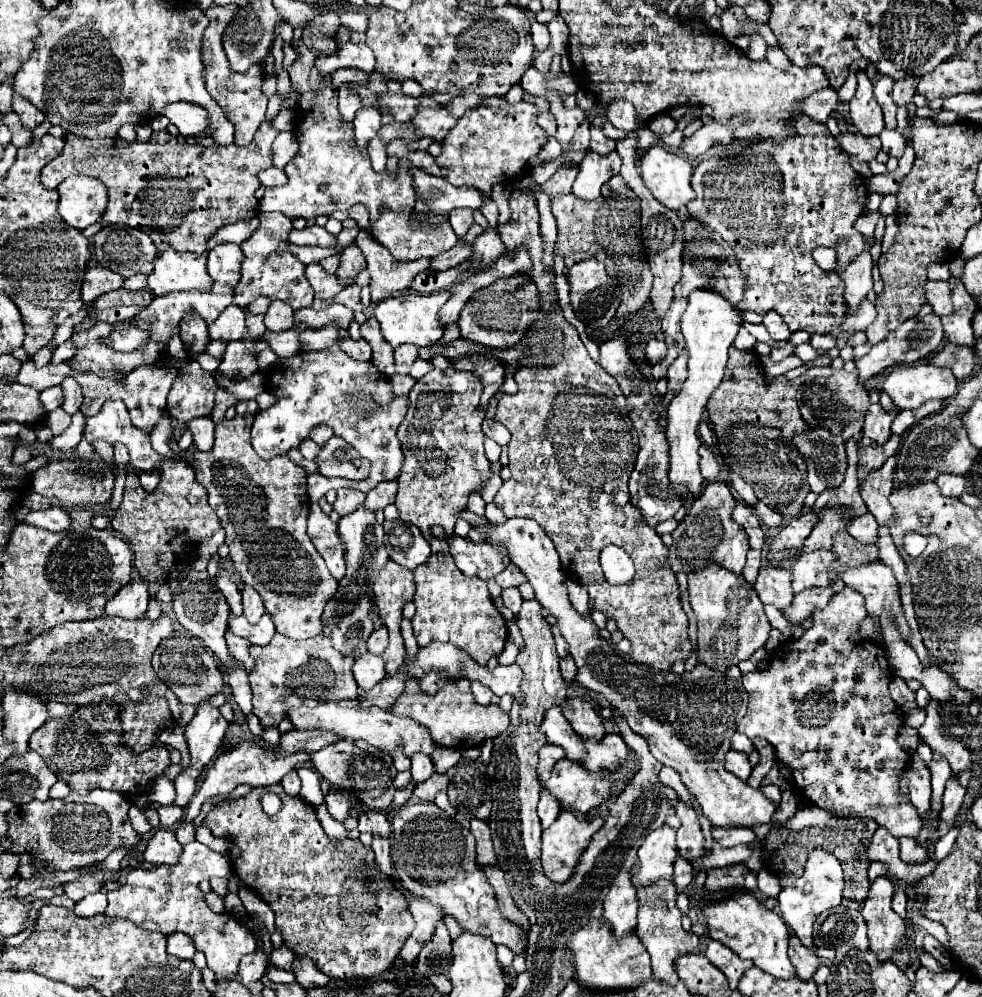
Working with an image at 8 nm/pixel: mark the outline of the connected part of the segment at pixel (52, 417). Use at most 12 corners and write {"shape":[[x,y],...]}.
{"shape":[[61,407],[47,414],[46,425],[58,435],[71,423]]}

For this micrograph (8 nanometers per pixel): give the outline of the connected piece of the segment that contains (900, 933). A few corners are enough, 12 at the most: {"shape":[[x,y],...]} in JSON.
{"shape":[[886,877],[870,885],[862,915],[870,951],[892,961],[906,923],[892,907]]}

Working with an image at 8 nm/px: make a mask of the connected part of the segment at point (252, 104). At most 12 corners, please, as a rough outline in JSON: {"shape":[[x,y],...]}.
{"shape":[[212,5],[202,39],[206,89],[248,145],[266,119],[262,63],[230,69],[222,35],[238,5]]}

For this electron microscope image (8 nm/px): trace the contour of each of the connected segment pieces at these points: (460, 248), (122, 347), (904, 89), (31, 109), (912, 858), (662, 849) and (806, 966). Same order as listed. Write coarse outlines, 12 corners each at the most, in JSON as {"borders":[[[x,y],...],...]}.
{"borders":[[[456,243],[450,251],[434,257],[428,273],[452,269],[466,261],[470,245]],[[118,325],[106,339],[116,351],[134,351],[146,341],[146,331]],[[914,77],[896,81],[894,103],[908,105],[916,93]],[[14,95],[12,107],[26,129],[36,129],[44,115],[30,101]],[[912,837],[900,839],[900,859],[926,863],[926,851]],[[652,831],[638,849],[632,885],[672,879],[676,831]],[[790,937],[790,961],[798,977],[812,979],[826,961]]]}

